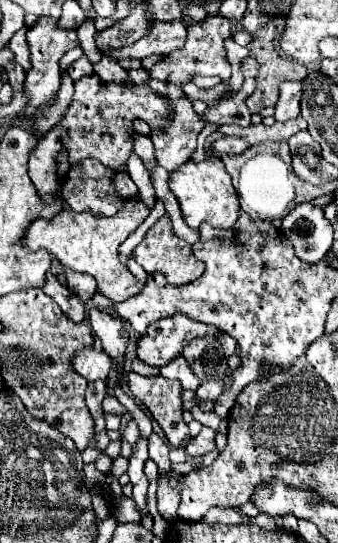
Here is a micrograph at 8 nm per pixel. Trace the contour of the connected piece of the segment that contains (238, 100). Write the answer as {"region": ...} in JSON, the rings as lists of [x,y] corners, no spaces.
{"region":[[[250,57],[244,61],[242,65],[244,71],[244,85],[240,91],[230,93],[228,97],[220,99],[218,103],[210,105],[208,111],[204,113],[204,117],[216,125],[240,125],[240,127],[248,127],[250,125],[250,111],[244,105],[244,99],[254,91],[254,79],[258,75],[258,63]]]}

